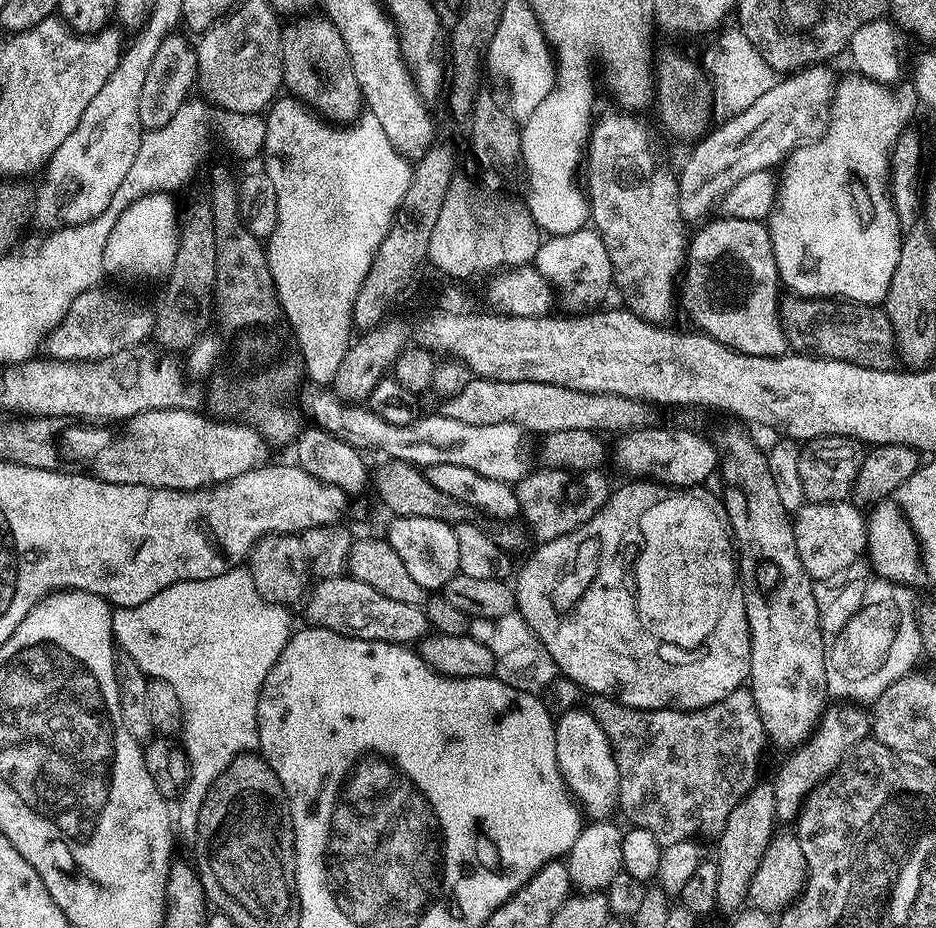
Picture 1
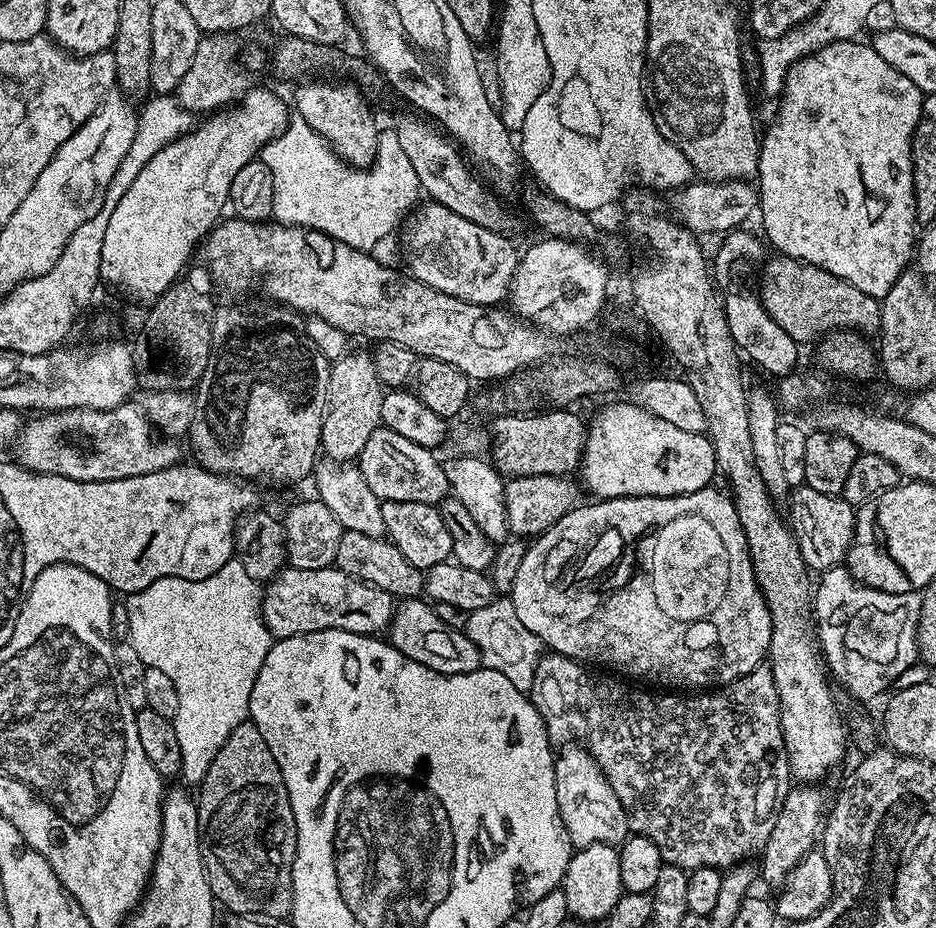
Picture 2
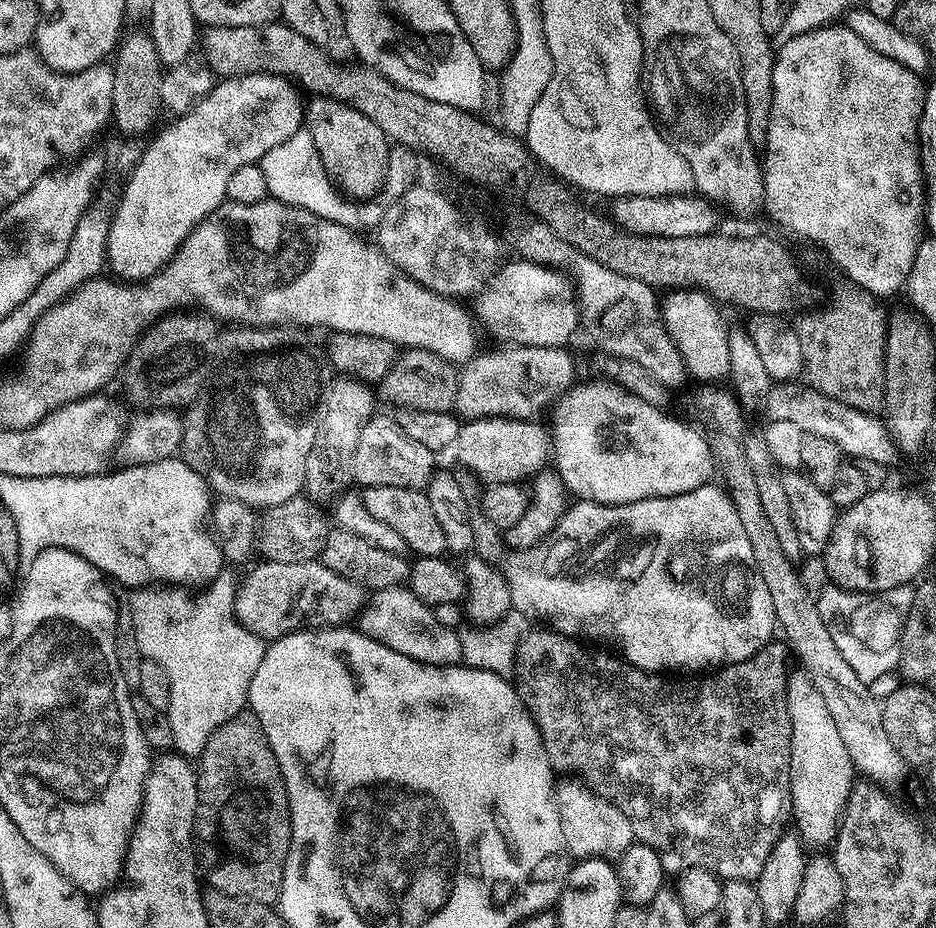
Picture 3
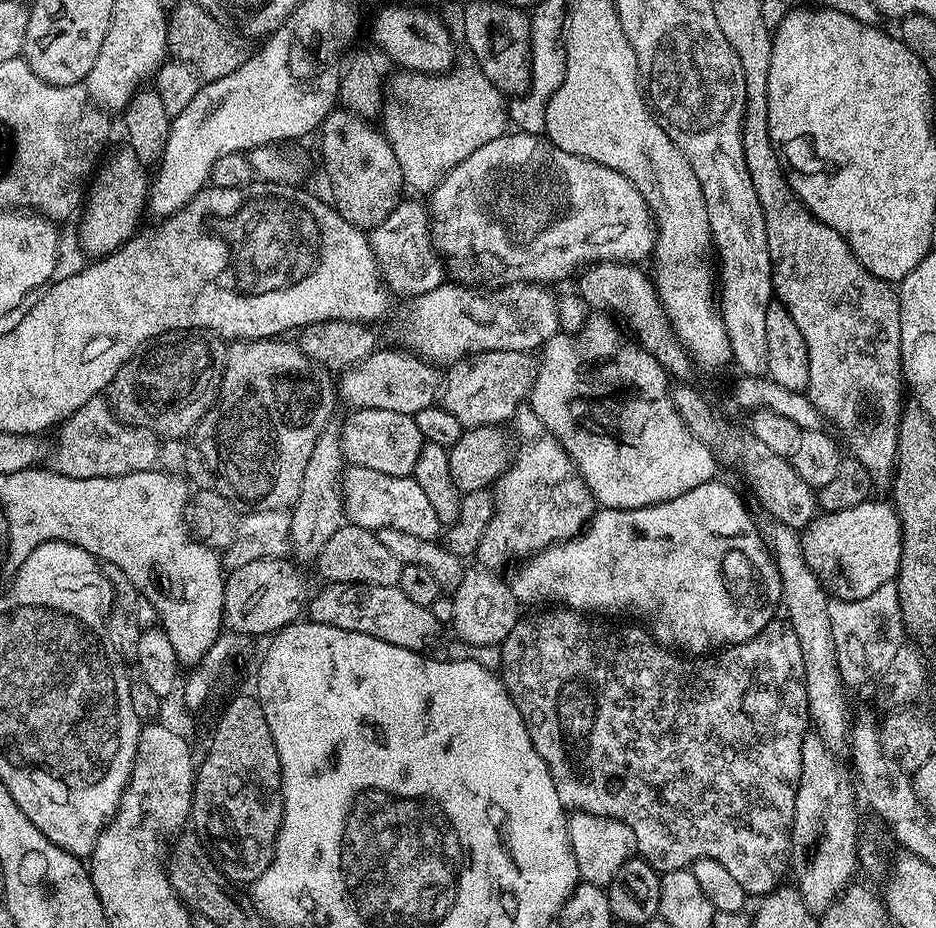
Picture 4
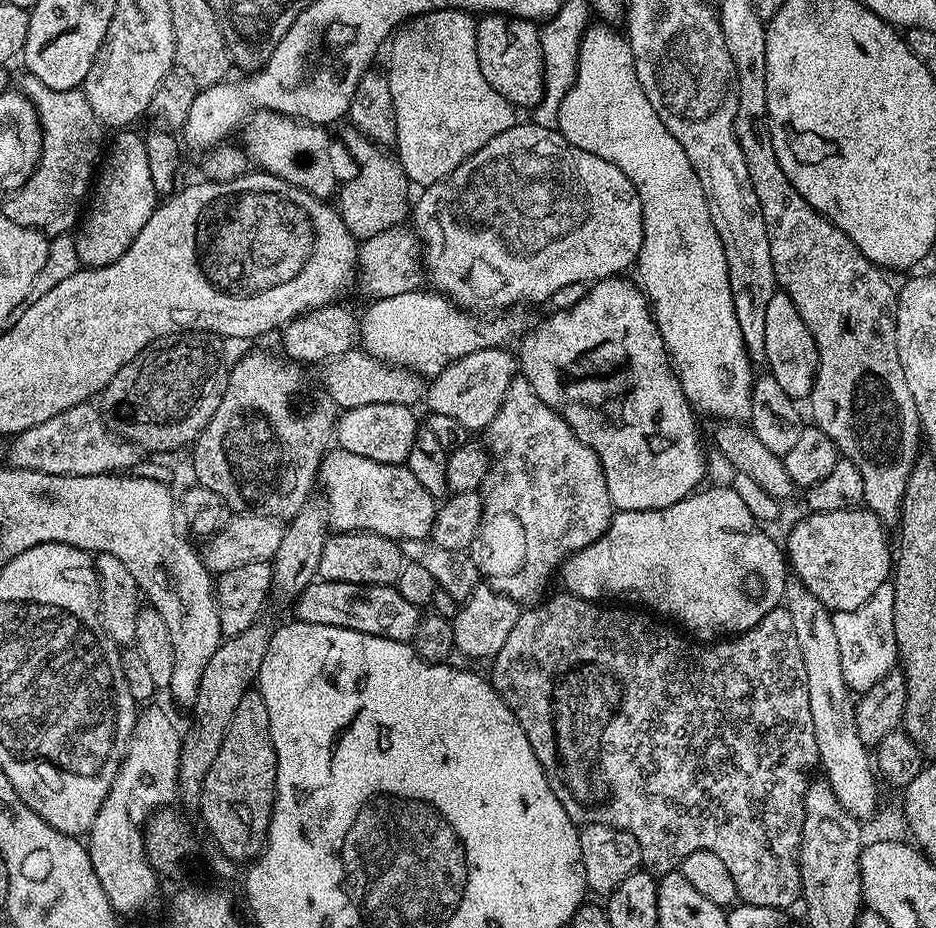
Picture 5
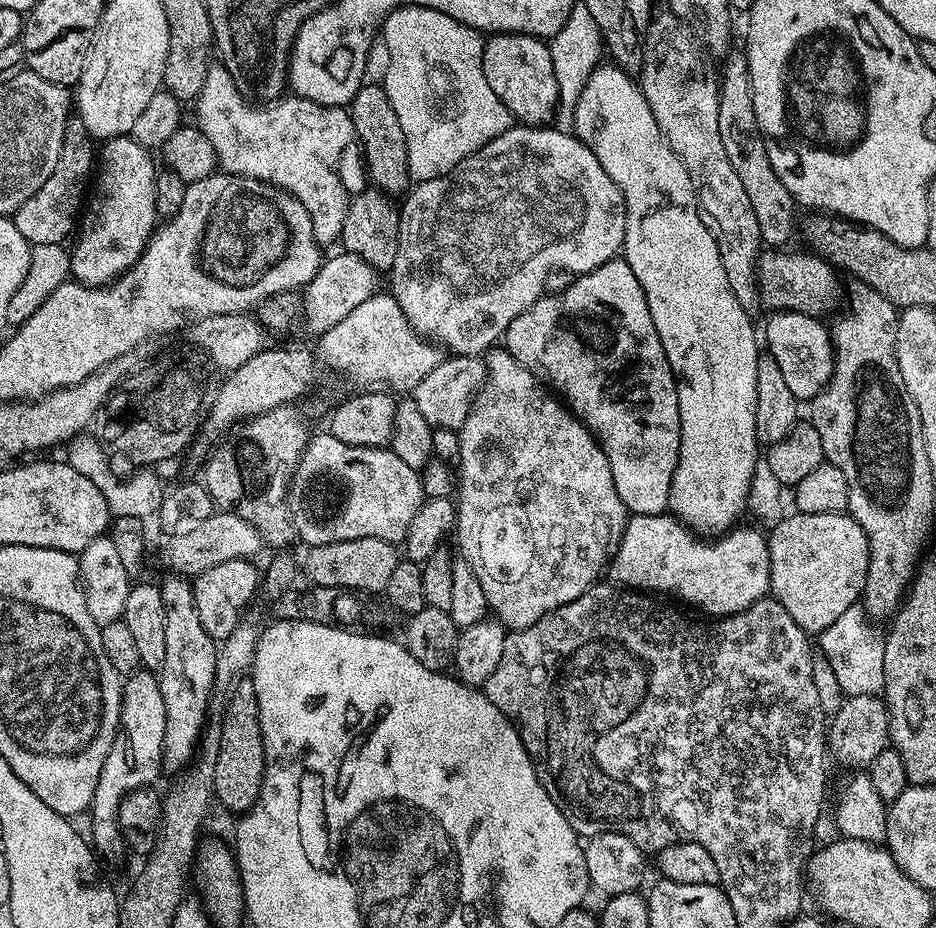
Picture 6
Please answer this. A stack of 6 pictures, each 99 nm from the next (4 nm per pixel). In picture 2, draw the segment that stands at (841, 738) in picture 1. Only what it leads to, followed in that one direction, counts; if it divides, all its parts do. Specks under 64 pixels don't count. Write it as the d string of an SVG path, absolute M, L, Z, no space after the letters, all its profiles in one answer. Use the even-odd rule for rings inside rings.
M804 782L799 786L789 787L784 799L780 801L780 807L776 809L774 830L770 830L770 838L762 853L764 861L759 861L758 864L762 880L768 884L776 884L775 886L783 885L784 879L792 873L801 857L817 847L818 833L822 828L822 813L825 808L823 794L811 783Z

